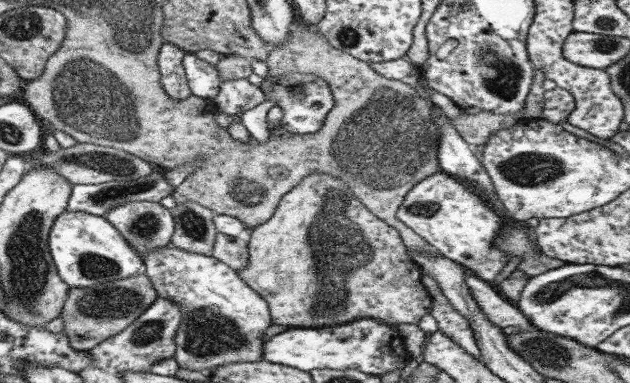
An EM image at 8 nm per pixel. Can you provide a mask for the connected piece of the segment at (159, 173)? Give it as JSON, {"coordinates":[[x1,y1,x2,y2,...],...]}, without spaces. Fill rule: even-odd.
{"coordinates":[[154,169,151,174,139,178,139,180,113,180,113,182,105,182,101,184,76,184,74,192,70,196,67,212,83,212,93,214,95,216,107,216,107,212,115,210,115,206,119,204,127,204,131,201,149,201,159,203,163,198,170,196,175,191,175,186,167,182,164,170]]}

